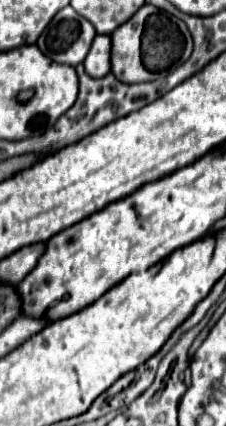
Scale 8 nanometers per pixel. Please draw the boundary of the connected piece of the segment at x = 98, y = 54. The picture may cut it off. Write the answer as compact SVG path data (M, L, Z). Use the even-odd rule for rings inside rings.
M94 37L92 47L84 59L84 67L90 77L104 77L110 73L110 37Z

